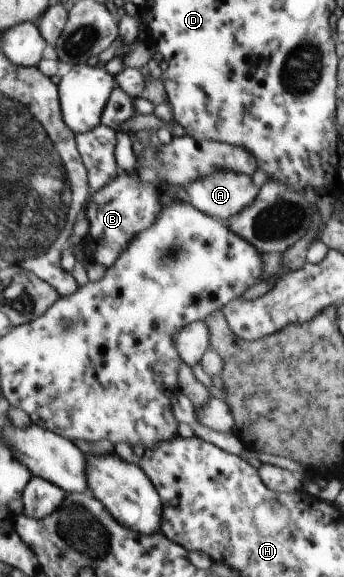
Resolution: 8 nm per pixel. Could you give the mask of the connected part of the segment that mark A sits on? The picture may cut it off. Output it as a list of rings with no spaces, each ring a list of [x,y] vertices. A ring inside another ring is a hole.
[[[225,171],[200,177],[183,189],[194,209],[221,221],[237,215],[258,191],[250,176]]]

